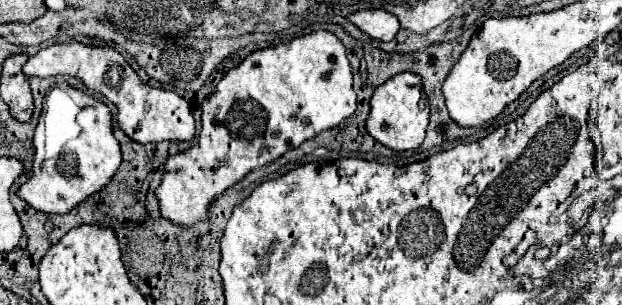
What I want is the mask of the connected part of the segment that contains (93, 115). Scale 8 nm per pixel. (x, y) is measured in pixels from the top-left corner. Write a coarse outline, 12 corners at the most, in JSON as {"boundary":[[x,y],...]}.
{"boundary":[[52,86],[18,196],[66,214],[122,162],[110,108]]}

